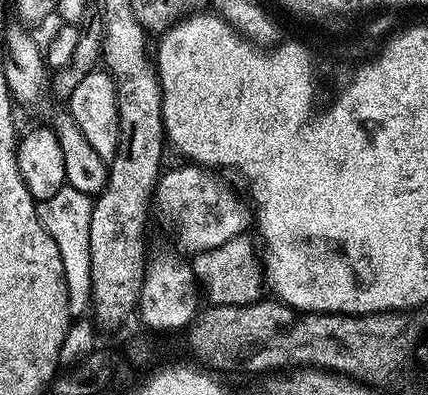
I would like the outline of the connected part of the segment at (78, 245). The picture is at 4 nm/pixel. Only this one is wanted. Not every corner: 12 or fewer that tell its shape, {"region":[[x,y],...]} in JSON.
{"region":[[63,186],[38,204],[60,250],[68,310],[92,304],[91,193]]}

